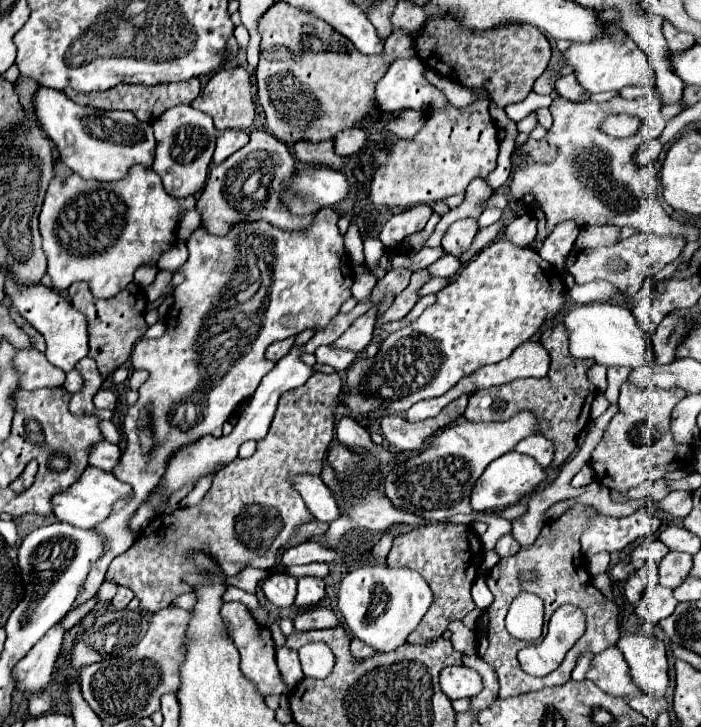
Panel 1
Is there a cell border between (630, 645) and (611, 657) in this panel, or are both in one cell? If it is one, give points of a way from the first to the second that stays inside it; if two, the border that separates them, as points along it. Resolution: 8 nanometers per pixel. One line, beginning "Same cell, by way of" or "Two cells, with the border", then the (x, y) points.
Two cells, with the border (616, 645), (628, 661), (634, 684), (642, 690), (643, 694)

